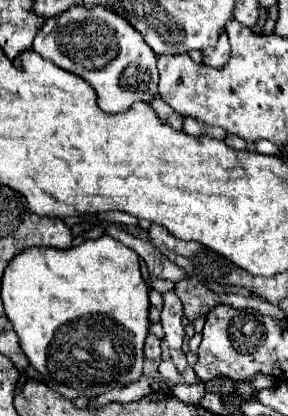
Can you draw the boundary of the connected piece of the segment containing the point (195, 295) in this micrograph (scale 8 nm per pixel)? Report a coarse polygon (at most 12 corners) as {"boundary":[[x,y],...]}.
{"boundary":[[194,278],[176,282],[184,314],[194,322],[218,304],[258,308],[256,298],[212,292]]}

